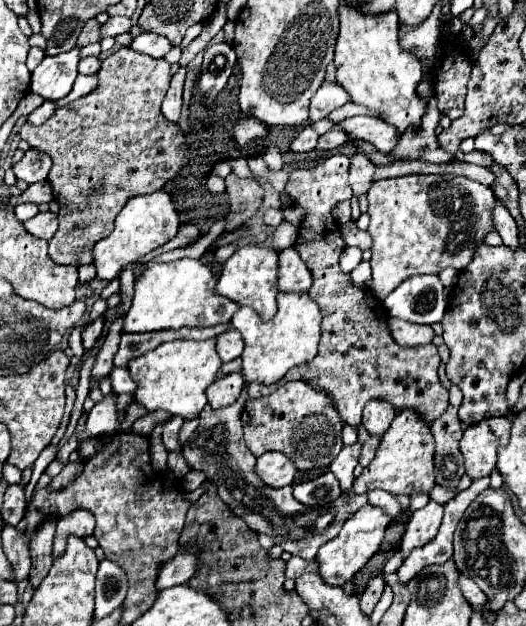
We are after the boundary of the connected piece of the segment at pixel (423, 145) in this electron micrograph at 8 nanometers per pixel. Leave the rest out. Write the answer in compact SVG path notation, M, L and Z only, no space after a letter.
M431 96L427 104L427 112L423 114L423 120L421 120L421 130L419 132L415 132L413 128L405 130L397 146L393 148L393 152L389 152L389 156L401 158L401 160L435 162L435 164L453 162L453 158L447 152L439 150L437 136L435 136L437 124L439 124L439 108L437 108L435 96Z

